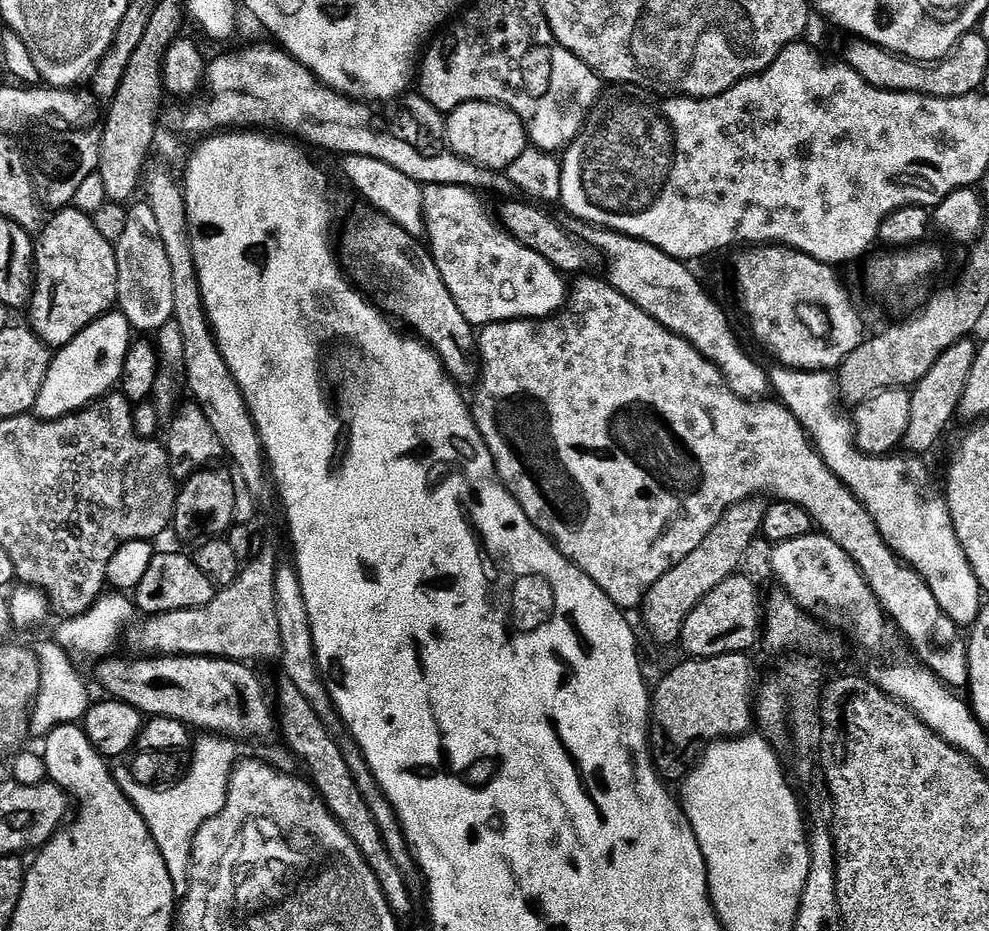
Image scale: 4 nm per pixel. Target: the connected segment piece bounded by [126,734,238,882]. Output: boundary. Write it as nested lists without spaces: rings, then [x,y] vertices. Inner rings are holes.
[[[204,734],[199,737],[201,740],[197,742],[196,749],[195,744],[194,747],[191,749],[192,752],[192,765],[187,765],[186,771],[181,775],[180,779],[176,781],[174,784],[168,785],[167,788],[162,788],[159,790],[149,790],[143,788],[140,784],[133,784],[129,783],[126,788],[126,795],[129,800],[132,801],[132,805],[140,812],[140,817],[144,819],[146,822],[146,826],[148,827],[148,833],[152,836],[152,841],[156,843],[156,848],[160,851],[160,857],[164,859],[164,865],[166,866],[166,870],[170,874],[170,878],[173,882],[184,882],[187,881],[188,878],[188,863],[192,861],[192,843],[194,842],[194,838],[198,834],[198,830],[204,825],[207,820],[210,818],[214,818],[219,814],[220,811],[224,808],[224,797],[228,794],[228,779],[232,776],[232,770],[236,767],[238,763],[238,757],[236,757],[236,748],[237,745],[233,743],[233,741],[222,737],[217,736],[215,734]]]

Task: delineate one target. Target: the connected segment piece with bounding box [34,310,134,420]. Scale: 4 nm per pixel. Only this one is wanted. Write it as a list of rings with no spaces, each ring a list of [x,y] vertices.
[[[118,310],[109,311],[87,324],[65,348],[51,357],[48,372],[40,383],[35,415],[42,420],[60,420],[109,395],[121,383],[124,359],[133,340],[134,329]]]

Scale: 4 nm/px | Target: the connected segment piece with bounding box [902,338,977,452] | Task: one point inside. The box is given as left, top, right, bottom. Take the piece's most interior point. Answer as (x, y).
(935, 401)

